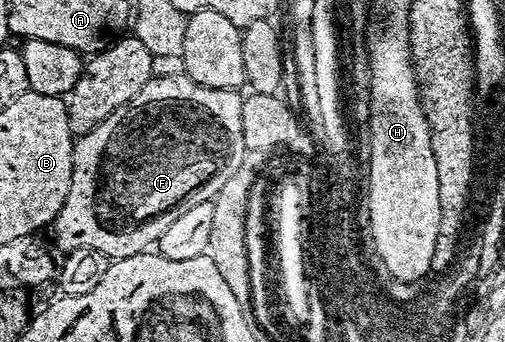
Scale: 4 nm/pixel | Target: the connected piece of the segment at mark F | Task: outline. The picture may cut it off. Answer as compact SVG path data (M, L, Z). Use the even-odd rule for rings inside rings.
M186 73L178 74L152 77L131 103L74 140L69 193L53 220L60 252L101 249L113 261L144 254L158 244L161 233L177 217L197 209L201 201L214 200L225 181L241 169L248 153L243 132L244 96L238 90L209 89L197 85Z

